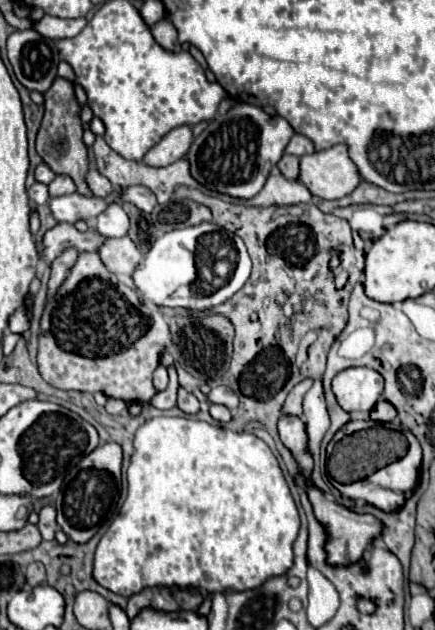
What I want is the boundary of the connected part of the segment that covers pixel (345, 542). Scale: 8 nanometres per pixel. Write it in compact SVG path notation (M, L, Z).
M309 487L307 495L309 495L311 503L313 503L315 517L325 525L325 529L329 533L329 541L325 545L325 551L329 555L327 561L331 565L351 565L351 563L357 563L363 557L367 543L373 541L381 533L381 523L373 515L359 515L359 513L355 513L351 509L345 509L345 507L337 505L335 501L329 501L317 487Z

